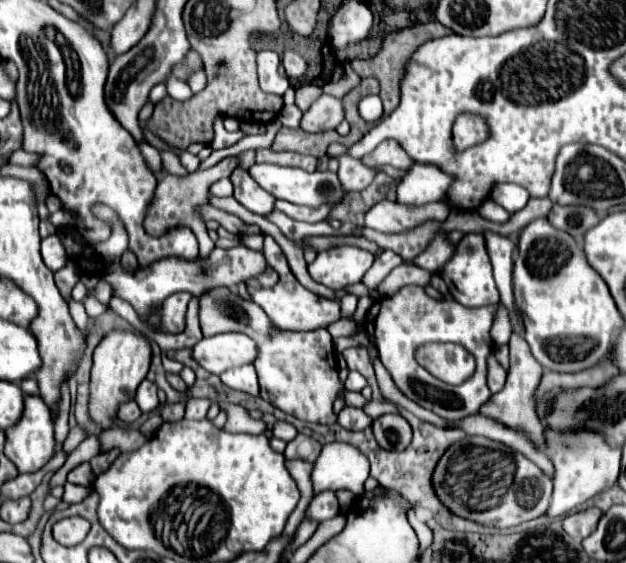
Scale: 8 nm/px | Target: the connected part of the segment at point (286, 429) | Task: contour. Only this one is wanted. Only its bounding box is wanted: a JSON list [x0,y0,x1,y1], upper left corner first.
[272,421,298,441]

